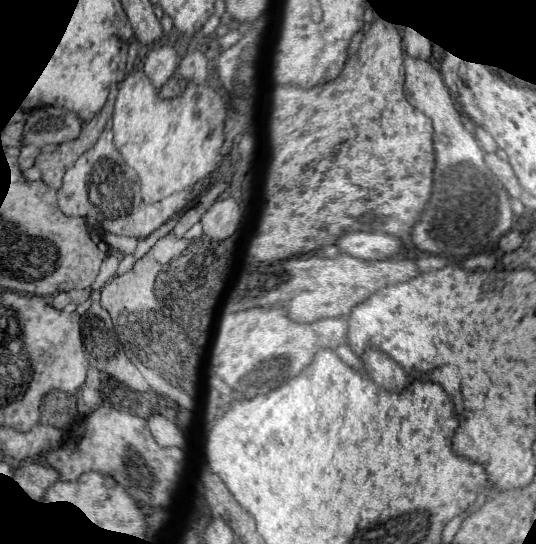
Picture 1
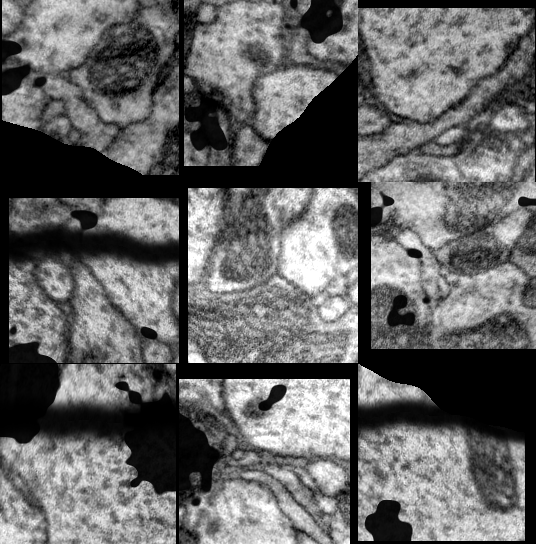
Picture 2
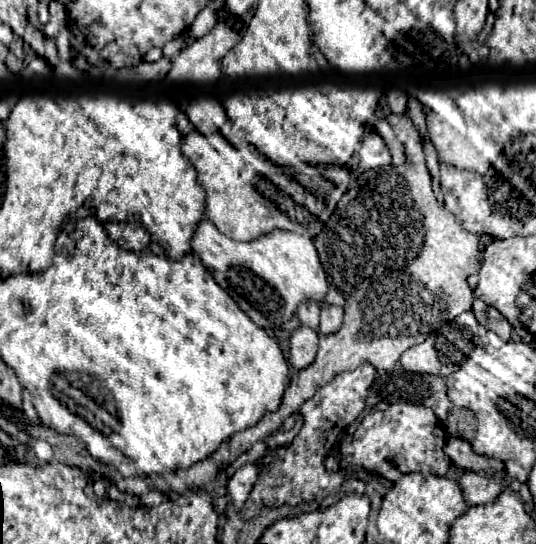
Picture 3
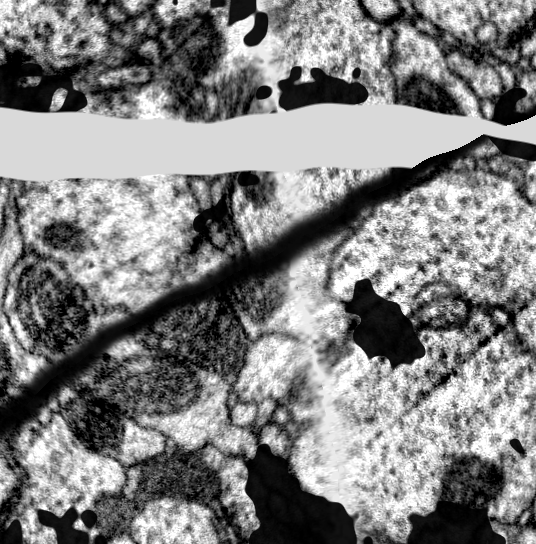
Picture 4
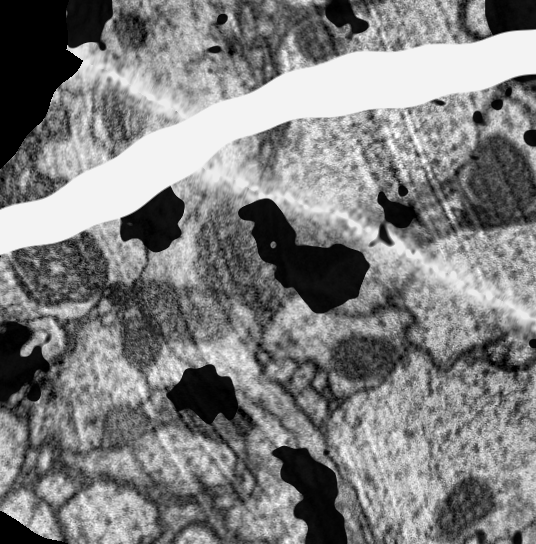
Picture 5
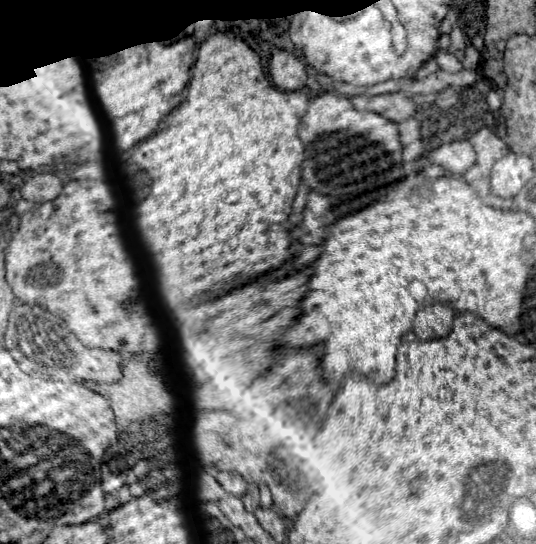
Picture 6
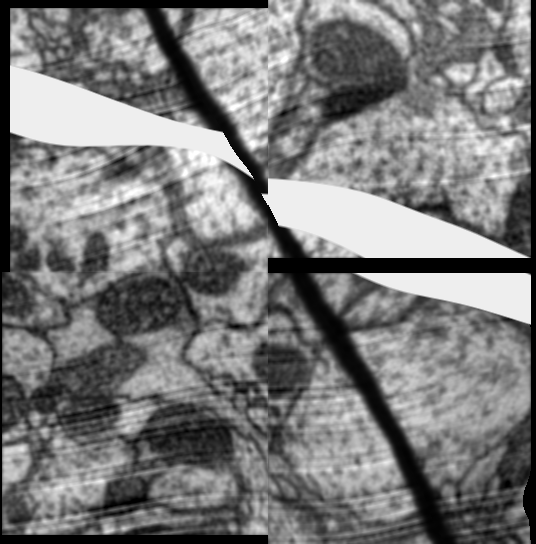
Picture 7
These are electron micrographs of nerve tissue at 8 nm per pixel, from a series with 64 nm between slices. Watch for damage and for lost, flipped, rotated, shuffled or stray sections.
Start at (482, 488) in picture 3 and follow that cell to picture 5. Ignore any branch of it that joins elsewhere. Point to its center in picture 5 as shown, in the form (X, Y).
(58, 490)

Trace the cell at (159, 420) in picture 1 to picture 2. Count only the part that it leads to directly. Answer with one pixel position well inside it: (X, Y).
(207, 12)

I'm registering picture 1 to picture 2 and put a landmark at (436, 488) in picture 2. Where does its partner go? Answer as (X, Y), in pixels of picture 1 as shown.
(361, 488)

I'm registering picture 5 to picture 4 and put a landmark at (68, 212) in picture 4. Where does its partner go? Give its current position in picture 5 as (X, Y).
(142, 11)

